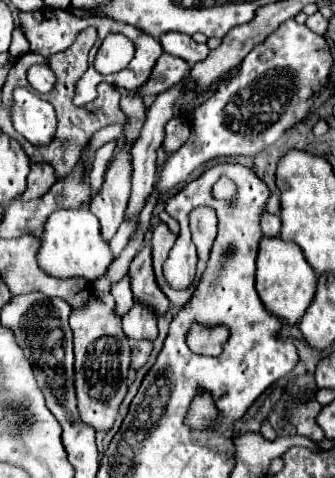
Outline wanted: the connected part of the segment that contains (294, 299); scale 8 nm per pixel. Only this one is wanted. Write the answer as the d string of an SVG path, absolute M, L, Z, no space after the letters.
M262 238L256 262L256 290L264 308L270 314L282 318L290 326L298 326L298 322L302 320L302 316L314 300L316 282L316 274L312 272L312 268L308 268L308 262L304 260L296 244L284 242L280 238Z

